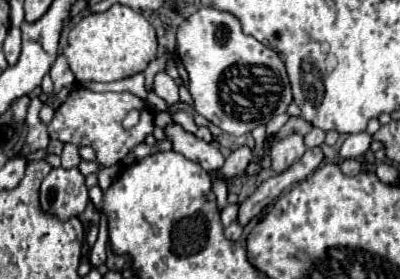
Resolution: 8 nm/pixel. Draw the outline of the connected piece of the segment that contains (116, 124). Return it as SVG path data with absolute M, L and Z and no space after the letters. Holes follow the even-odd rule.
M77 87L69 93L65 103L55 111L53 121L49 123L49 137L59 139L63 143L73 145L89 145L97 153L97 163L101 167L113 167L119 161L127 157L127 153L145 141L147 135L151 135L155 129L155 115L147 103L147 99L141 99L129 91L123 93L93 93L89 89ZM129 111L141 111L141 119L137 127L123 129L121 121Z

